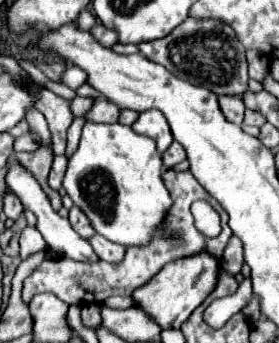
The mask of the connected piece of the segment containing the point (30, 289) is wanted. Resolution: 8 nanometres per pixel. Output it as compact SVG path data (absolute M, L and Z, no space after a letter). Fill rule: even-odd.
M166 170L162 174L162 180L172 196L172 206L166 212L166 218L162 220L162 224L154 230L152 240L148 246L130 246L126 248L126 256L122 262L110 264L110 262L76 262L70 258L50 258L44 260L34 272L32 276L28 276L28 280L24 280L24 290L22 290L22 298L24 302L30 302L30 298L38 292L52 292L56 294L60 300L64 300L66 304L84 304L84 302L94 302L100 304L104 302L104 298L118 294L118 296L130 296L134 288L142 286L144 282L148 282L152 276L156 276L168 262L174 262L178 258L188 258L200 252L208 252L210 256L214 256L216 260L222 258L222 252L232 236L232 230L228 226L228 214L222 210L222 206L198 184L198 180L192 176L190 170L184 172L174 172L174 170ZM194 200L206 200L210 202L210 206L220 214L222 218L222 232L216 238L206 238L204 234L200 234L194 226L193 215L190 214L190 204Z

